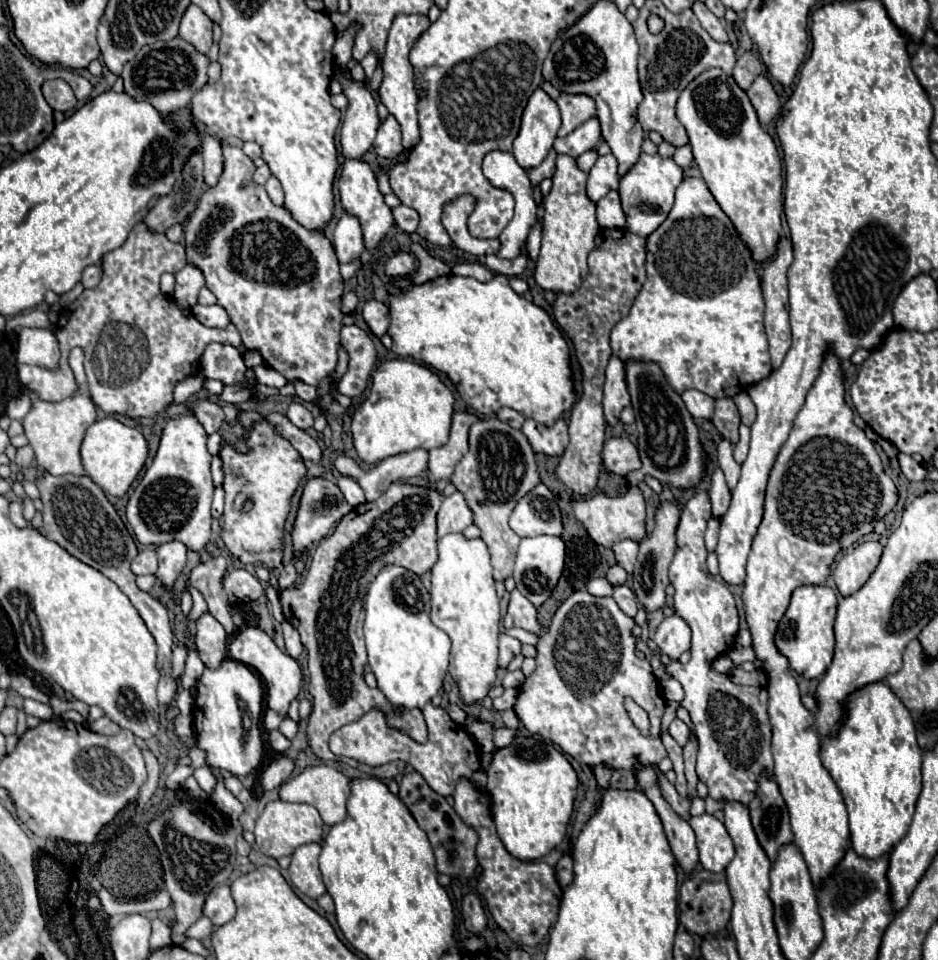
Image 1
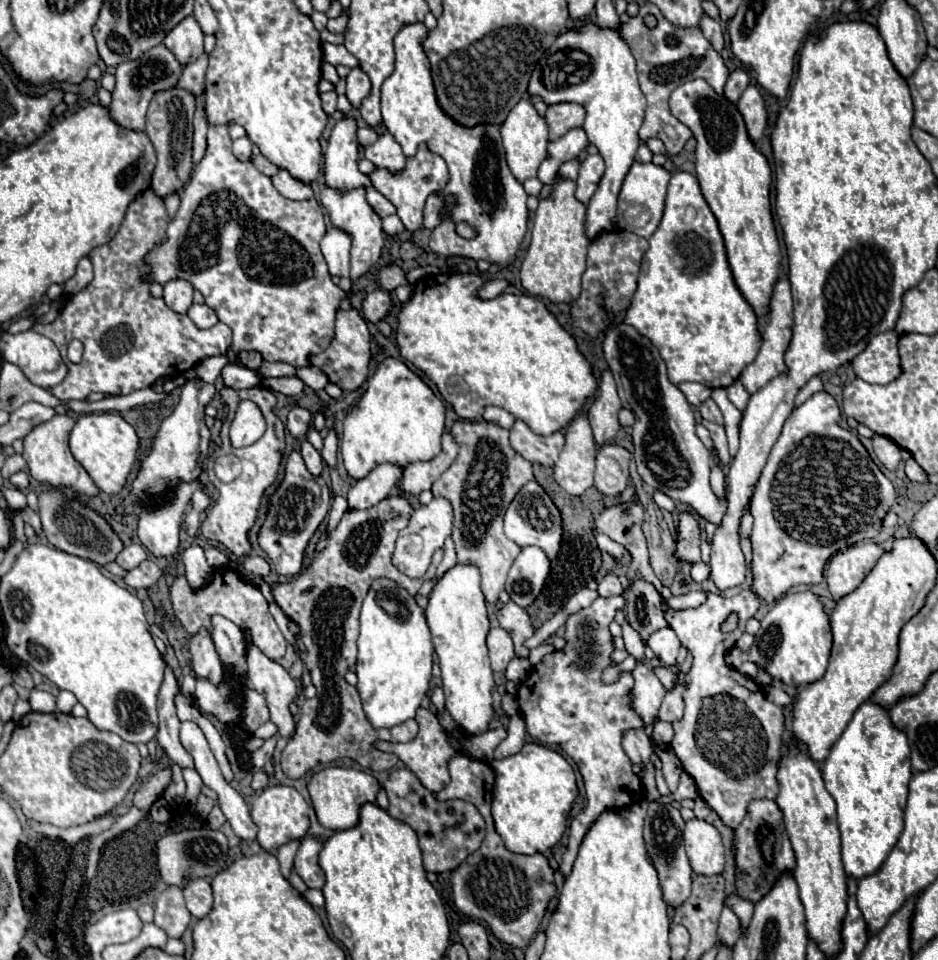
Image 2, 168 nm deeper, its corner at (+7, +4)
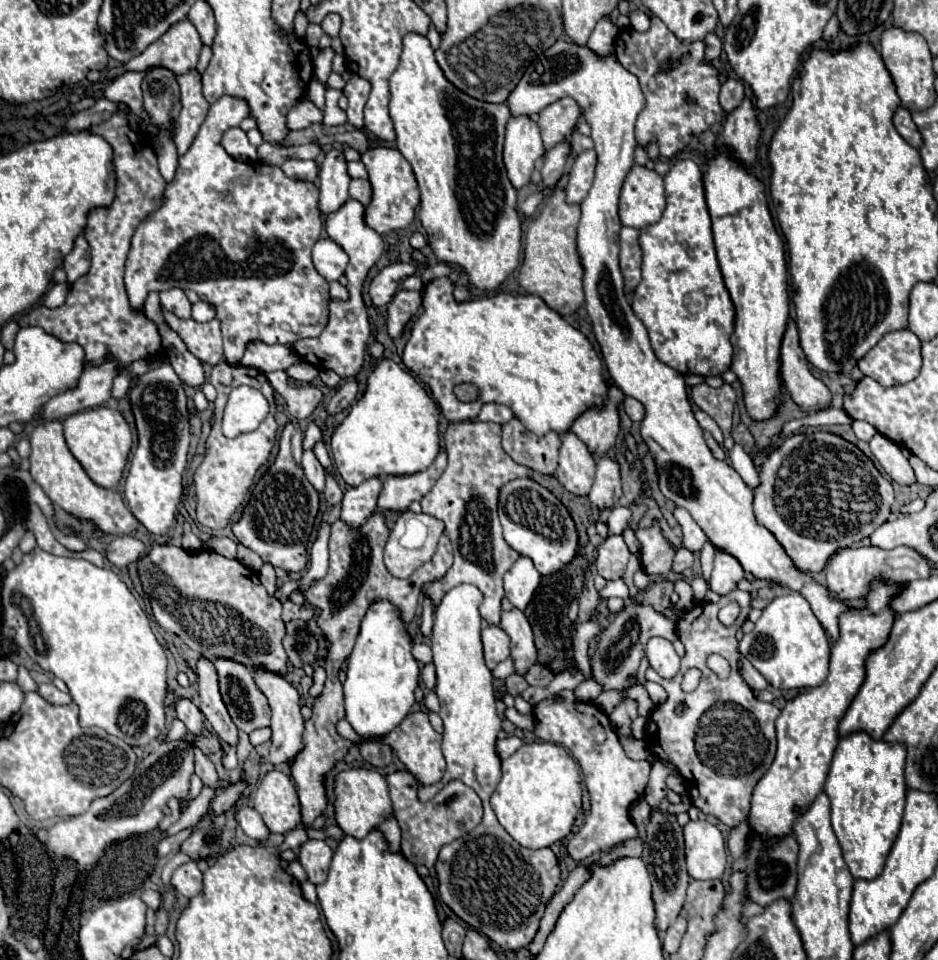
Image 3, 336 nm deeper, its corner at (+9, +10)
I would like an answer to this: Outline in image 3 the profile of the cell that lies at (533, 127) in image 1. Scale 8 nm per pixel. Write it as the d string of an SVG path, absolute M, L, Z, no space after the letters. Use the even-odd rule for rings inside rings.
M516 116L508 120L504 166L510 182L516 190L530 184L536 160L544 154L540 128L528 116Z

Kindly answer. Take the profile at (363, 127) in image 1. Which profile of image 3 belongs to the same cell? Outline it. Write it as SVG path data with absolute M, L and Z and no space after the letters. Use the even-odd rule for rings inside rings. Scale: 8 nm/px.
M330 150L320 166L318 210L322 218L336 212L350 198L348 184L350 184L350 176L346 172L344 154L338 150Z

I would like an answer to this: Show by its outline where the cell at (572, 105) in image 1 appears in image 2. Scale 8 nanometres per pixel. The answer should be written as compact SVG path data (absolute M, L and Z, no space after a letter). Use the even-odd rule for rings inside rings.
M560 102L552 104L546 110L546 122L550 126L550 140L556 140L564 136L572 128L580 128L586 118L586 110L580 104L572 102Z

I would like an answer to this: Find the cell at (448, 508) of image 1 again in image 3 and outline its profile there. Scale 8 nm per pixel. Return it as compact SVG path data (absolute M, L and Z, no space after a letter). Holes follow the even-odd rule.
M408 510L408 512L400 514L390 532L386 548L384 548L384 564L386 564L388 572L396 578L408 578L416 568L420 568L424 562L428 562L434 556L436 544L438 544L442 532L444 532L444 524L424 512L414 514Z

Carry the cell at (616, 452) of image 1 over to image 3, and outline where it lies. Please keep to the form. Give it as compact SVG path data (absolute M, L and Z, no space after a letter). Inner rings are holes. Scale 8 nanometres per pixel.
M606 456L598 458L594 486L588 494L590 504L596 506L598 510L608 510L618 504L620 494L622 494L622 480L620 480L618 462Z

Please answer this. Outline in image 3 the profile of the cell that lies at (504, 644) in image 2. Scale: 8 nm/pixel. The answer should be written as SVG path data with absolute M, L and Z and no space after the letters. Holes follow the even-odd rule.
M486 626L482 630L482 644L484 644L484 660L490 670L494 670L498 662L510 656L510 638L500 626Z

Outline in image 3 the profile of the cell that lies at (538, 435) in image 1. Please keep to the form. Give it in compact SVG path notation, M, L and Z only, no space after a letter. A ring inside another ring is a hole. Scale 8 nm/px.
M512 418L502 426L502 448L516 462L540 474L554 474L558 468L560 436L548 432L536 436L518 420Z

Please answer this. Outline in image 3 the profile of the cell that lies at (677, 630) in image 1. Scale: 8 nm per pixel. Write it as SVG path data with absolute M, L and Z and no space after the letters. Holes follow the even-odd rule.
M650 638L646 646L646 658L650 666L662 678L674 678L680 670L680 656L674 652L672 642L666 638Z

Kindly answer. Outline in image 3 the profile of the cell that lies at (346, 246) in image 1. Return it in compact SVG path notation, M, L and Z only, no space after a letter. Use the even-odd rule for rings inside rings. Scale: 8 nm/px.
M330 238L318 240L314 250L312 250L312 262L316 266L316 270L328 280L338 280L346 266L348 266L348 256L344 254L344 250Z

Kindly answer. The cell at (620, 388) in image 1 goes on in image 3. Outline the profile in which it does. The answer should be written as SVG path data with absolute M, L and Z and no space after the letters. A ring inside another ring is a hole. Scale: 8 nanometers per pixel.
M610 386L604 408L590 408L574 424L572 432L588 446L594 456L604 456L618 436L618 404L624 394Z

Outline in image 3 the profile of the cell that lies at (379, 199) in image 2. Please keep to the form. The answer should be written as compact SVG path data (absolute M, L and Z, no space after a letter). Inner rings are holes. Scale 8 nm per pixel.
M356 178L350 182L350 198L362 202L364 206L370 202L370 196L372 196L372 188L370 188L370 182L368 180L362 180L362 178Z

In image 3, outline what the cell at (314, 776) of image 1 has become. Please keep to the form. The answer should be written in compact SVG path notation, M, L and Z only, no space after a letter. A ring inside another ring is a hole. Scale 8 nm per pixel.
M346 770L336 778L336 800L334 800L334 820L348 834L362 840L368 832L378 828L384 820L392 816L392 802L388 794L388 784L376 770Z

